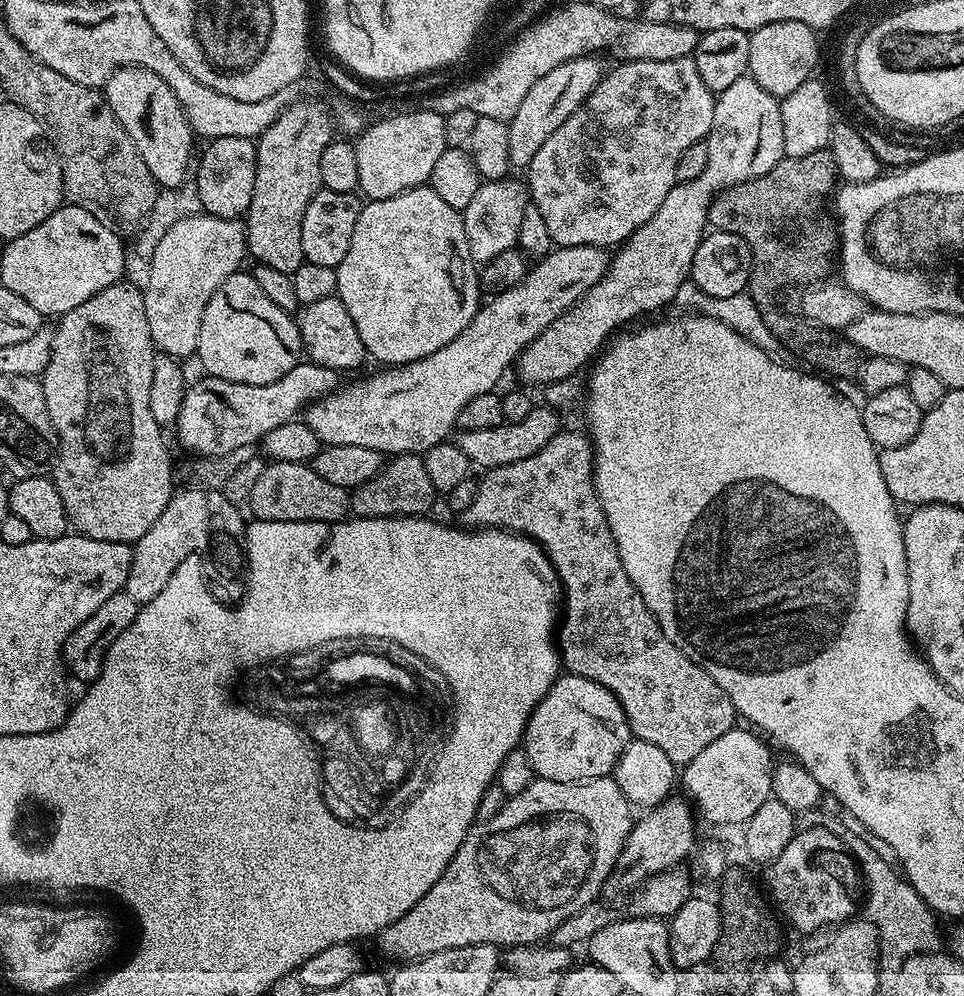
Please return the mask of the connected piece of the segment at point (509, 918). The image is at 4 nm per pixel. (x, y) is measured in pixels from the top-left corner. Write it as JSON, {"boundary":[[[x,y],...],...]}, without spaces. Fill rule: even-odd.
{"boundary":[[[599,776],[597,780],[581,780],[567,784],[566,782],[533,778],[530,786],[526,786],[526,790],[522,790],[522,794],[508,797],[502,810],[498,814],[494,814],[494,818],[483,821],[482,826],[473,826],[466,834],[462,846],[458,846],[450,866],[446,866],[442,878],[438,878],[438,882],[434,882],[434,886],[430,886],[430,890],[426,890],[426,894],[422,894],[422,898],[418,898],[418,902],[414,902],[412,909],[406,914],[402,914],[402,918],[398,918],[398,922],[394,922],[389,928],[380,931],[378,941],[380,940],[381,954],[389,956],[392,960],[400,960],[396,962],[411,962],[420,959],[421,956],[429,956],[442,950],[474,946],[475,944],[511,946],[541,943],[545,938],[551,937],[552,931],[562,922],[566,922],[566,918],[570,918],[570,914],[578,914],[578,910],[593,903],[603,893],[604,883],[607,882],[608,875],[614,870],[614,866],[618,862],[618,854],[622,854],[622,846],[632,829],[634,823],[632,812],[634,813],[633,805],[629,804],[628,799],[622,794],[622,790],[618,790],[615,779]]]}

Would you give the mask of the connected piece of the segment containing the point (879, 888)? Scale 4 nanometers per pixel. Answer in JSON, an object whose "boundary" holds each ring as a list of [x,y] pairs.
{"boundary":[[[843,833],[841,843],[851,852],[861,871],[865,886],[862,916],[879,934],[878,956],[881,973],[894,976],[906,958],[920,952],[939,951],[943,947],[944,938],[940,936],[937,913],[932,911],[903,875],[892,864],[883,861],[879,853],[876,853],[875,849],[862,838]]]}

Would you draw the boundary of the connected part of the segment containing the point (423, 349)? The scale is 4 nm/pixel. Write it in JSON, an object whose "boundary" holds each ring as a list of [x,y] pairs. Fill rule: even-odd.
{"boundary":[[[421,186],[406,190],[389,200],[368,202],[361,207],[352,239],[348,241],[348,251],[336,267],[335,295],[340,297],[346,310],[350,310],[350,318],[354,318],[354,326],[358,326],[365,353],[371,359],[373,356],[374,359],[381,360],[381,365],[399,366],[434,354],[454,338],[458,338],[462,330],[466,330],[482,303],[482,280],[478,270],[476,274],[475,267],[477,265],[472,259],[472,251],[466,242],[463,215],[457,209],[446,206],[446,202],[438,198],[431,186]],[[372,244],[384,244],[388,251],[388,261],[381,272],[372,272]],[[424,256],[428,260],[440,256],[440,265],[436,268],[440,275],[440,289],[437,292],[415,292],[412,289],[416,275],[428,268]]]}

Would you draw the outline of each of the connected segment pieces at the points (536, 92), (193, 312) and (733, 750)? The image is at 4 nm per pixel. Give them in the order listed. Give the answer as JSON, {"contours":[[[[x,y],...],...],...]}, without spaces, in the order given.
{"contours":[[[[595,55],[579,56],[570,62],[562,62],[550,70],[550,74],[542,74],[530,90],[518,102],[508,125],[509,157],[524,156],[525,161],[532,160],[546,140],[582,104],[584,99],[596,89],[598,82],[606,75],[606,68],[599,64]]],[[[207,214],[184,216],[174,222],[152,245],[148,285],[143,285],[144,313],[152,343],[165,356],[196,356],[206,302],[246,260],[248,241],[240,220]]],[[[733,726],[730,730],[726,730],[726,734],[722,734],[722,738],[714,738],[714,742],[706,746],[706,750],[694,754],[692,761],[682,768],[682,788],[684,784],[685,790],[688,791],[687,799],[694,805],[695,811],[701,817],[704,815],[712,824],[743,826],[757,812],[758,806],[762,806],[762,802],[766,802],[772,796],[774,759],[772,760],[771,750],[767,748],[769,745],[755,731],[740,727]]]]}

